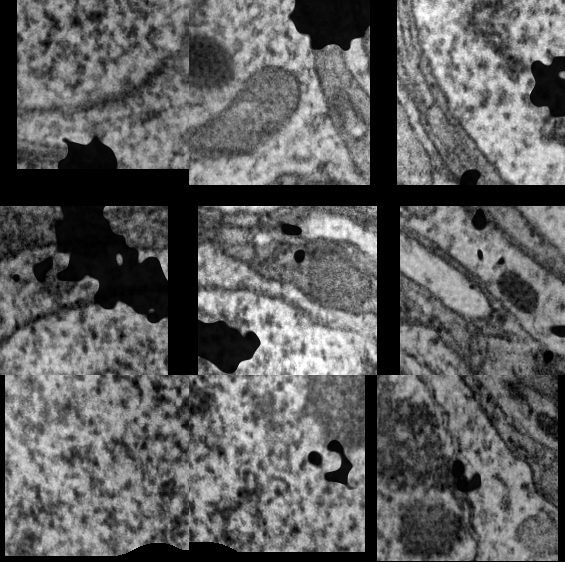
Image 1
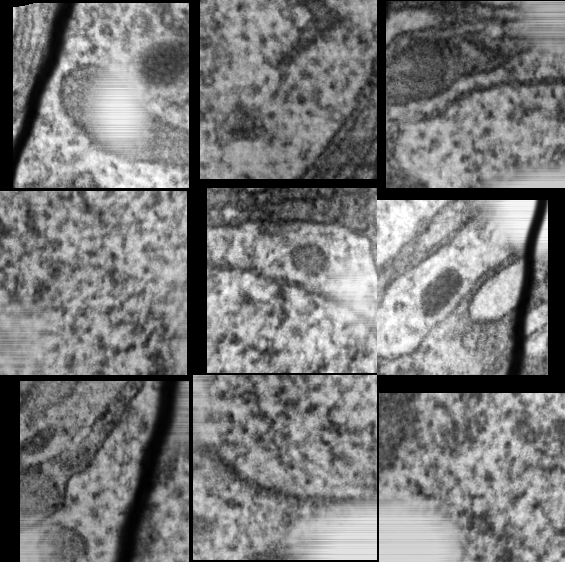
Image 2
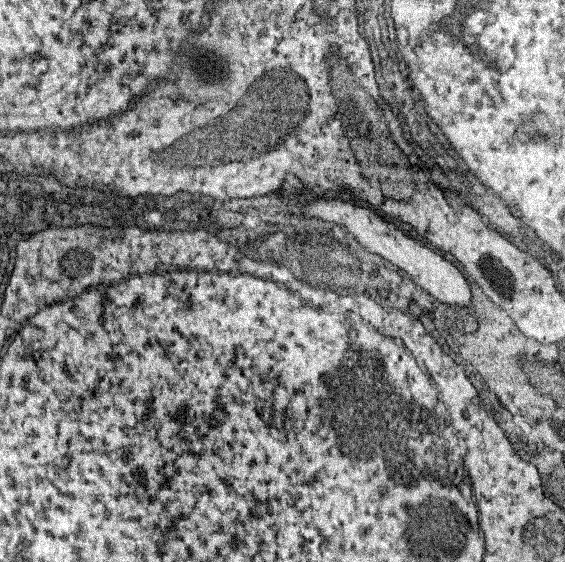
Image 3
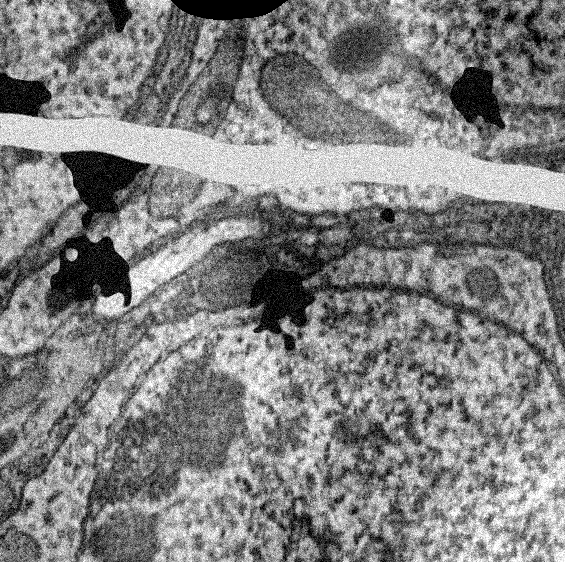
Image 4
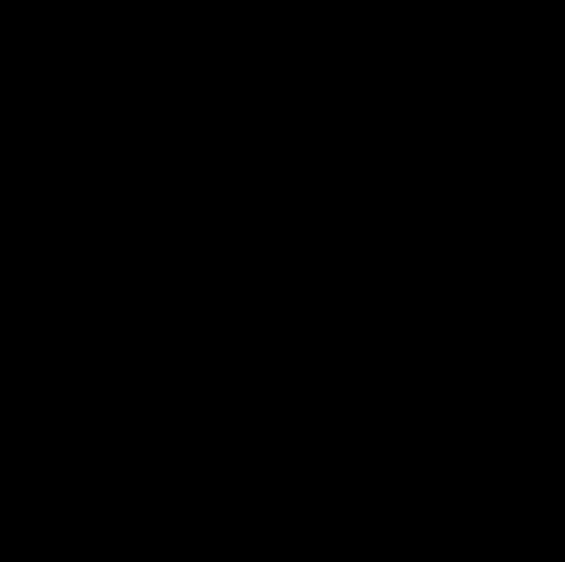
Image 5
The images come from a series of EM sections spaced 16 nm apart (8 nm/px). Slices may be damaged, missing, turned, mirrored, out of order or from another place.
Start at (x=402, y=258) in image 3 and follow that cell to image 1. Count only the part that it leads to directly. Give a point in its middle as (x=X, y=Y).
(x=447, y=283)

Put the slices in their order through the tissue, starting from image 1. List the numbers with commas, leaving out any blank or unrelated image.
1, 4, 2, 3

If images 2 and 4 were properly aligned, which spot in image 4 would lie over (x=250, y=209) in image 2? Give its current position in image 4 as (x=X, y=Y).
(x=427, y=232)

